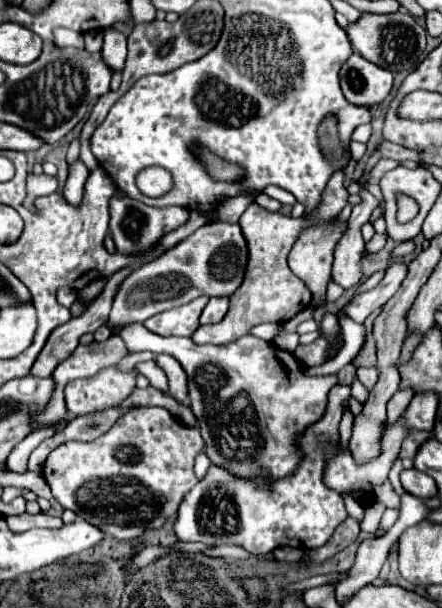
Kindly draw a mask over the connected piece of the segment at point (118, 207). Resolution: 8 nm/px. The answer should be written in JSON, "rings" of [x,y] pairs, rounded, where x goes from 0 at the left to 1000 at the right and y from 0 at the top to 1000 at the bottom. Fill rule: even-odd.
{"rings":[[[262,313],[258,326],[249,326],[249,385],[262,398],[262,411],[276,418],[303,418],[303,411],[308,414],[335,411],[371,385],[398,378],[421,362],[425,362],[425,345],[412,345],[407,339],[344,342],[344,339],[330,339],[330,336],[276,319],[271,313]]]}

